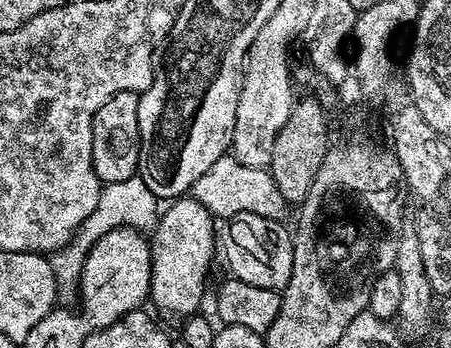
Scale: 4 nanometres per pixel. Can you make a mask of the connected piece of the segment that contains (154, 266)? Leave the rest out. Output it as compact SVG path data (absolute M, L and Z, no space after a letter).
M182 196L170 201L164 207L163 213L157 219L157 225L151 234L151 284L149 298L165 314L178 314L178 319L184 320L191 314L202 309L201 297L205 294L205 277L209 274L209 265L213 262L213 225L215 219L203 204L196 202L192 196Z

